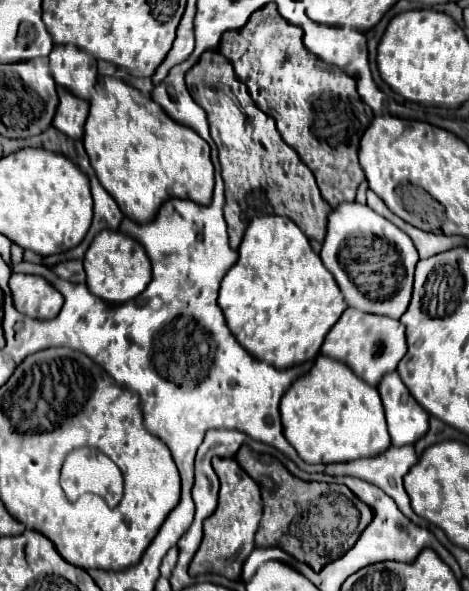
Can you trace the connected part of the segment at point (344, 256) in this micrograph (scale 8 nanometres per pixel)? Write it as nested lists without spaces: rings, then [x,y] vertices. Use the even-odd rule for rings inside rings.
[[[353,201],[341,203],[331,211],[321,259],[335,277],[349,307],[393,319],[399,319],[407,311],[419,253],[411,237],[371,207]]]

